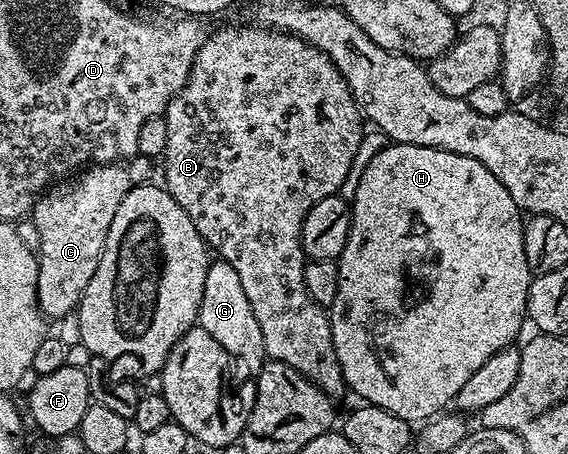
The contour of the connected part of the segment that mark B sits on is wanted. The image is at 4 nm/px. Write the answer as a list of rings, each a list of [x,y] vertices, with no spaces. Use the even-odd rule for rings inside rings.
[[[255,25],[256,27],[220,27],[216,32],[209,34],[205,38],[203,45],[198,49],[194,65],[188,74],[188,80],[183,89],[178,92],[171,101],[168,102],[168,108],[164,110],[163,117],[166,121],[166,149],[162,156],[162,164],[164,163],[164,180],[163,186],[174,197],[174,201],[178,201],[178,205],[182,205],[182,209],[186,209],[186,213],[190,217],[190,221],[194,221],[194,229],[198,229],[198,233],[204,238],[205,243],[213,252],[216,251],[223,262],[234,265],[234,270],[238,272],[238,278],[242,281],[242,289],[246,289],[246,297],[250,297],[250,309],[254,309],[254,317],[258,317],[258,329],[262,329],[262,337],[264,338],[264,353],[269,360],[285,363],[294,368],[298,373],[302,373],[314,385],[326,392],[327,395],[333,397],[339,396],[339,391],[345,390],[344,378],[342,377],[342,369],[338,365],[338,353],[334,353],[334,341],[332,340],[332,326],[328,320],[328,311],[325,308],[319,307],[310,297],[310,293],[306,293],[306,281],[304,280],[304,264],[306,256],[304,254],[304,246],[300,238],[302,237],[302,225],[306,221],[306,213],[310,213],[310,209],[314,209],[314,205],[318,205],[318,201],[322,201],[322,197],[330,197],[337,194],[342,185],[342,181],[346,181],[346,173],[350,173],[351,162],[354,161],[354,155],[358,151],[359,142],[362,141],[363,135],[366,132],[365,124],[362,122],[360,108],[356,106],[354,97],[350,93],[348,83],[342,77],[342,73],[338,73],[338,69],[330,61],[330,57],[326,57],[326,53],[322,53],[322,49],[318,49],[314,45],[310,45],[299,35],[288,35],[284,31],[277,31],[271,27],[263,25]]]

